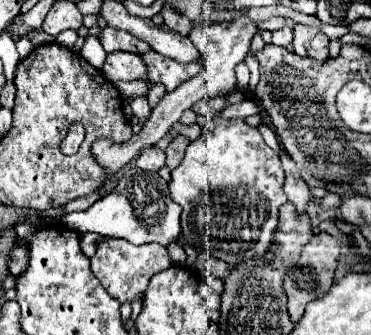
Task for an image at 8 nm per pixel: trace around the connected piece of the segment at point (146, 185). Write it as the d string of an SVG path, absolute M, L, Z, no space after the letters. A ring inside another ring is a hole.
M128 168L114 192L92 204L88 210L64 216L62 222L80 234L96 232L104 238L122 238L132 244L156 242L168 246L180 236L180 212L182 208L170 198L168 182L158 172Z

